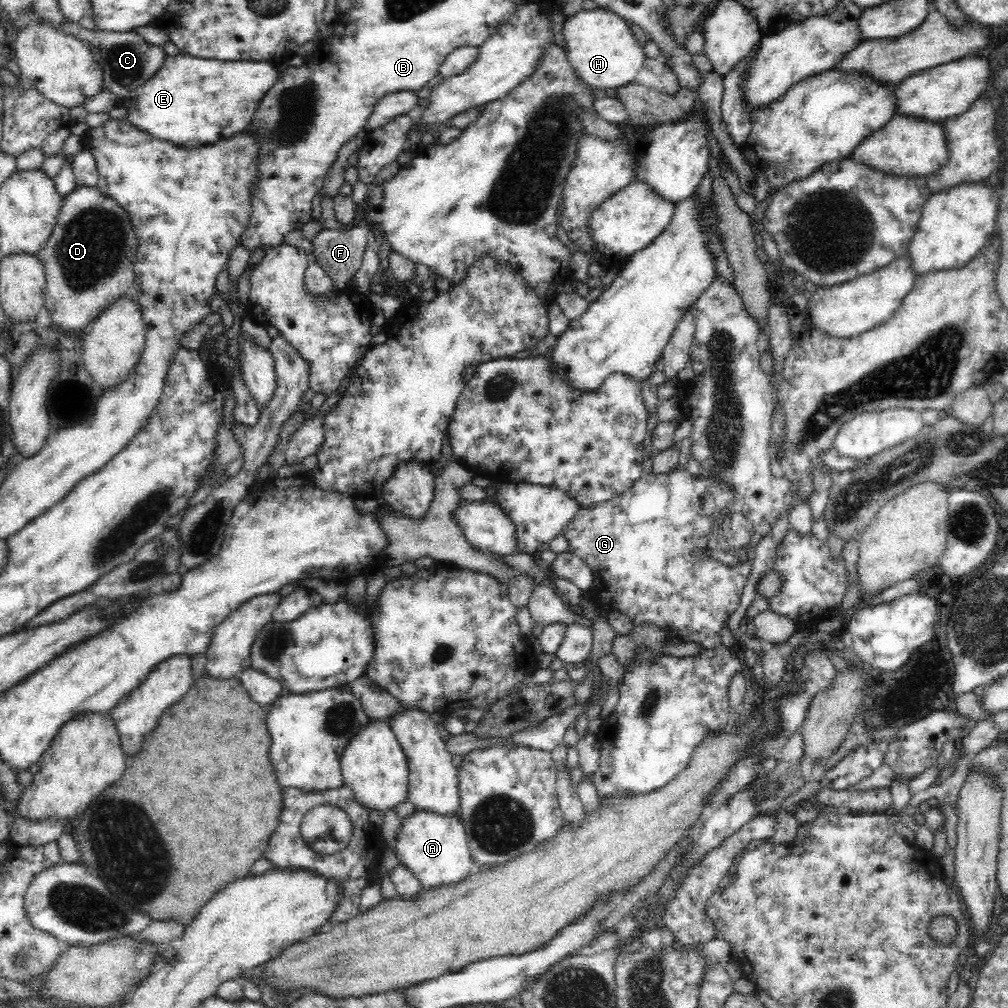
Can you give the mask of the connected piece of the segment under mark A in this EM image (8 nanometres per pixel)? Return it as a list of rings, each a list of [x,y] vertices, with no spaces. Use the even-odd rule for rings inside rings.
[[[416,810],[401,819],[394,839],[398,860],[414,873],[424,889],[460,883],[475,869],[465,826],[458,814],[444,816]]]

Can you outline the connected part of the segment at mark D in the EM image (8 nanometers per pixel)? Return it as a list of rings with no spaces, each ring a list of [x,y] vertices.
[[[77,186],[72,192],[68,192],[68,194],[63,197],[61,209],[58,213],[52,235],[45,243],[45,246],[40,248],[40,252],[38,252],[37,255],[40,261],[42,261],[42,265],[44,265],[46,280],[48,280],[48,284],[46,284],[46,289],[44,290],[45,305],[46,308],[50,310],[50,316],[52,316],[54,326],[64,328],[64,330],[82,330],[84,326],[88,326],[88,324],[96,320],[110,304],[119,300],[123,295],[128,294],[129,290],[132,289],[132,284],[135,282],[135,273],[133,270],[134,262],[138,256],[138,246],[138,234],[136,234],[132,227],[129,215],[111,198],[111,196],[104,195],[102,191],[97,189],[97,186]]]

